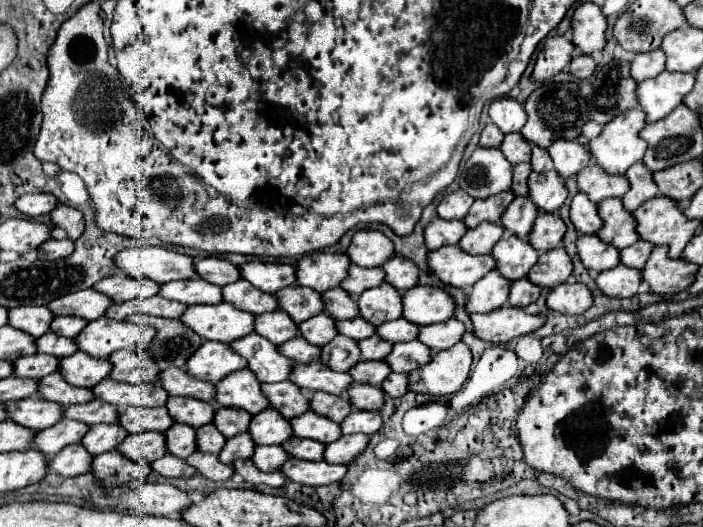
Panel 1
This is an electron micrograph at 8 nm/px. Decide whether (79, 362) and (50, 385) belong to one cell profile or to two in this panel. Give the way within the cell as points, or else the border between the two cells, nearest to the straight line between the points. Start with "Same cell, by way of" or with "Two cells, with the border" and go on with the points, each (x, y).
Two cells, with the border (59, 371), (60, 375), (63, 375), (64, 379), (67, 380), (69, 384), (72, 384), (76, 387), (92, 389)

